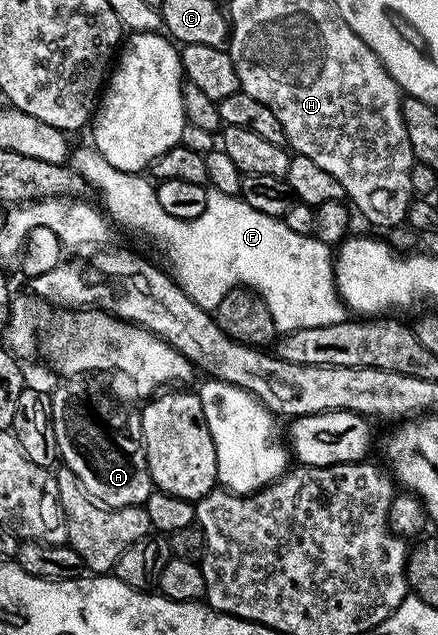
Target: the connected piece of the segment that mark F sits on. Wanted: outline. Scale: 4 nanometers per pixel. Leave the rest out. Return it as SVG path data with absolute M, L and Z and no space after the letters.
M94 146L74 147L70 153L69 166L90 187L92 184L103 194L103 202L107 206L106 215L114 223L116 220L129 231L148 236L167 255L166 267L181 286L181 290L185 290L185 294L189 294L189 298L193 298L197 306L214 310L233 286L232 272L235 275L236 285L253 289L267 303L269 314L273 314L273 322L280 333L301 330L309 326L333 326L348 319L348 309L339 297L337 264L336 261L335 264L331 261L332 245L322 244L314 236L296 234L295 231L289 230L286 219L261 214L261 210L253 210L253 206L246 204L238 195L230 196L218 192L213 187L207 188L205 214L192 220L173 218L173 214L165 214L161 202L157 202L156 185L146 175L138 176L135 173L138 171L105 162L103 155Z

